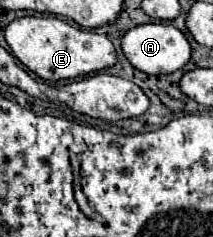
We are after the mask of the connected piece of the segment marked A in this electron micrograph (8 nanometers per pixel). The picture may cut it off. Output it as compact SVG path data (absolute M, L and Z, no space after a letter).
M142 24L128 30L122 38L122 50L130 64L146 74L170 74L180 70L192 56L188 38L172 24Z

